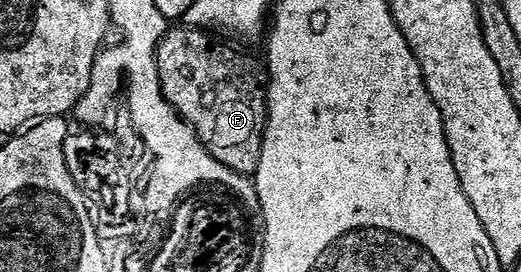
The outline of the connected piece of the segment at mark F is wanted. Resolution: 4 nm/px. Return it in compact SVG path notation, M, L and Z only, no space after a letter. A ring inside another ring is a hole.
M177 25L168 31L157 47L157 64L161 92L178 115L192 127L205 148L223 165L235 169L240 175L256 176L265 140L265 120L269 118L269 93L267 71L257 59L236 51L232 42L218 37L200 27Z

